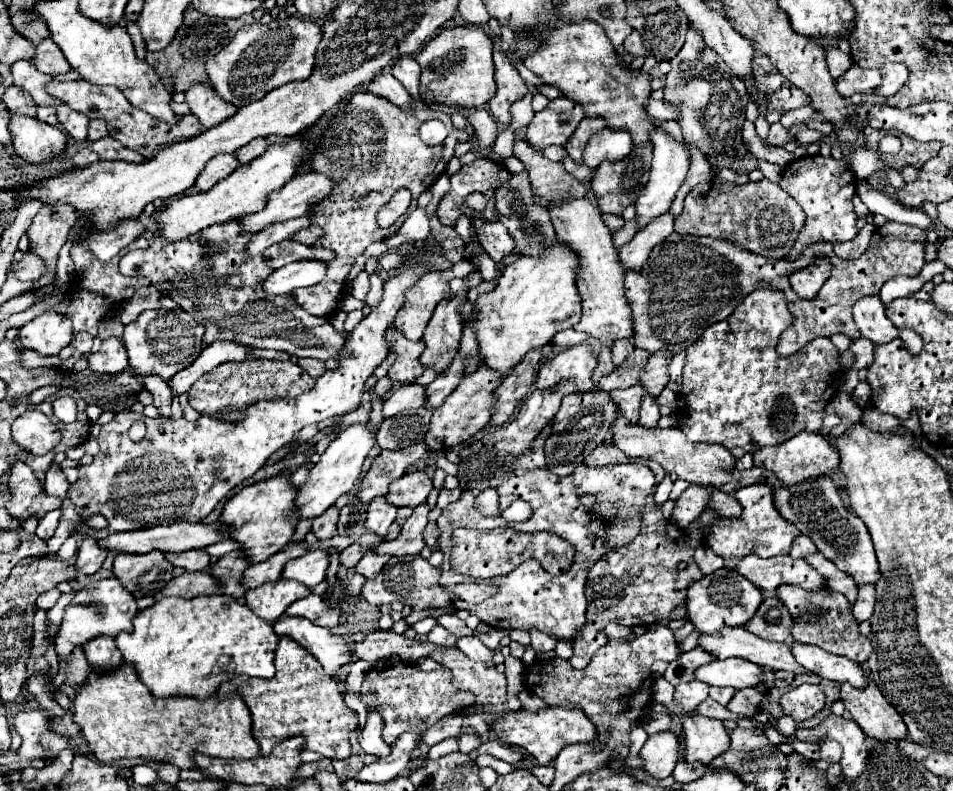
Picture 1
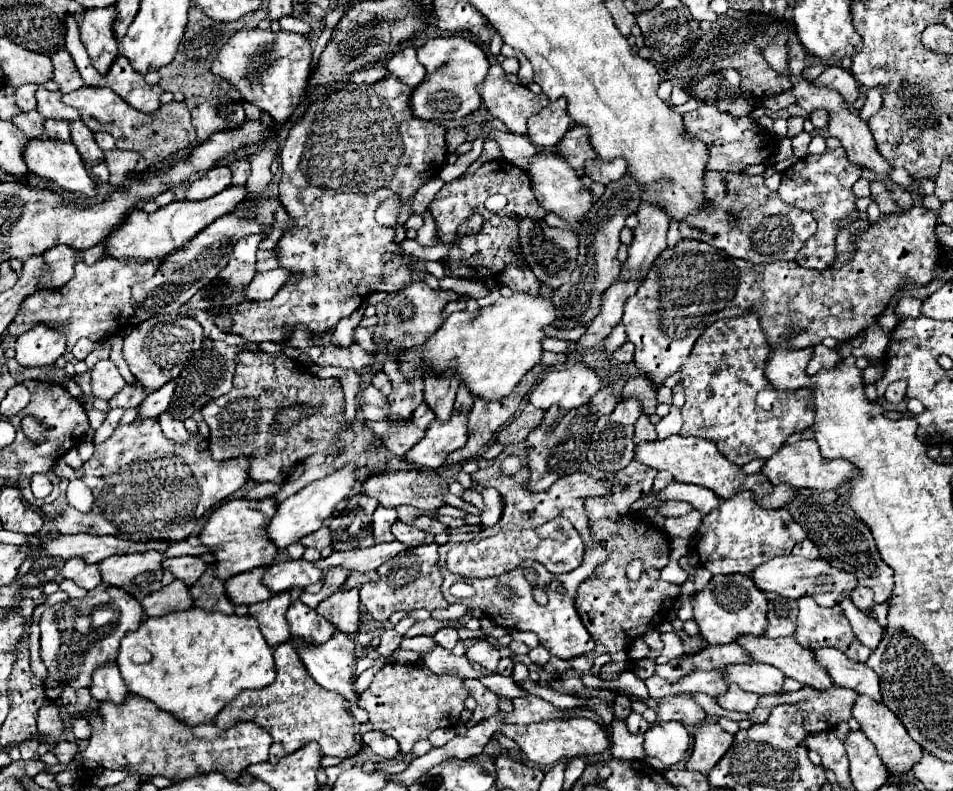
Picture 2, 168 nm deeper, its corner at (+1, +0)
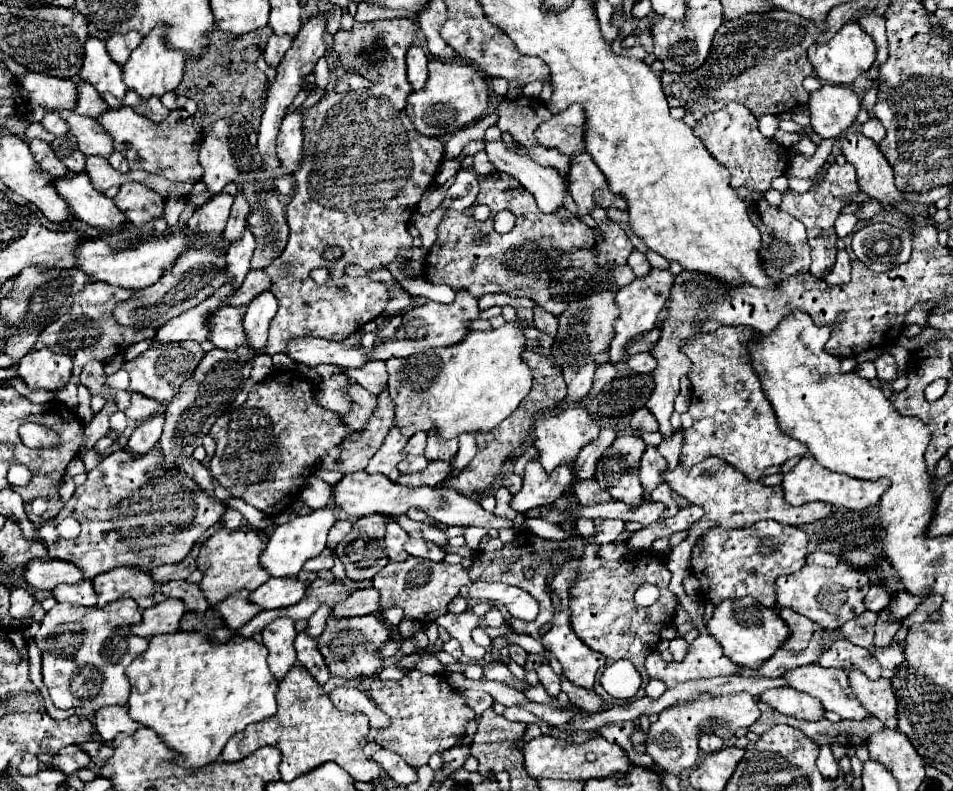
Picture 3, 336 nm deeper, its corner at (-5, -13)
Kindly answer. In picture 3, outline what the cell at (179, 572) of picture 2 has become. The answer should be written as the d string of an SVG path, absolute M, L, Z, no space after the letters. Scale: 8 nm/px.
M170 580L166 584L162 584L162 594L168 596L168 598L178 598L186 604L186 610L190 612L206 612L206 608L210 606L208 600L204 598L202 590L198 584L194 582L184 582L184 580Z

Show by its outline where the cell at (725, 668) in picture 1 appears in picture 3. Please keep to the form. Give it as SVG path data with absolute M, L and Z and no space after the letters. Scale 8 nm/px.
M790 686L766 690L764 694L758 696L758 700L766 702L774 710L778 710L780 714L794 716L798 720L824 718L824 708L816 698L812 698L812 696L804 694L804 692L798 692L798 690L790 688Z

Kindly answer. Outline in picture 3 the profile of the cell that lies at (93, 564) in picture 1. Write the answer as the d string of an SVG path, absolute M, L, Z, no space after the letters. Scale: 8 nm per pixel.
M78 582L78 584L62 584L62 586L56 586L52 590L52 596L58 600L58 602L70 602L70 604L80 604L80 606L96 606L98 602L98 594L92 586L92 582Z

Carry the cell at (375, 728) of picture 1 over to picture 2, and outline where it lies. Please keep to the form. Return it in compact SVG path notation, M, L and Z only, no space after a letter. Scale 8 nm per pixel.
M373 730L370 733L366 733L362 737L362 741L382 759L394 759L400 751L398 751L398 745L392 737L384 735L381 731Z

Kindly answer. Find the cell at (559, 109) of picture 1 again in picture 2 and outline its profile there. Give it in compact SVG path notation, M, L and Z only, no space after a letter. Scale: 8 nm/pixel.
M558 99L528 119L528 137L538 147L554 147L574 125L566 113L566 101Z

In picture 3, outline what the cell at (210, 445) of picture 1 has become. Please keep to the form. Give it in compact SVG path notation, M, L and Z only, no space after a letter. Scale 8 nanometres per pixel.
M158 444L146 454L130 454L130 450L120 448L88 472L88 480L74 490L72 498L56 516L56 520L66 516L76 518L82 524L80 536L76 540L62 540L56 536L56 532L40 532L40 540L46 542L50 558L74 562L84 572L84 580L92 580L96 574L108 572L118 566L138 566L144 570L154 570L162 564L178 564L180 560L184 560L202 532L214 526L224 516L226 508L228 504L224 500L206 494L186 474L178 470L162 472L162 450L158 450Z

